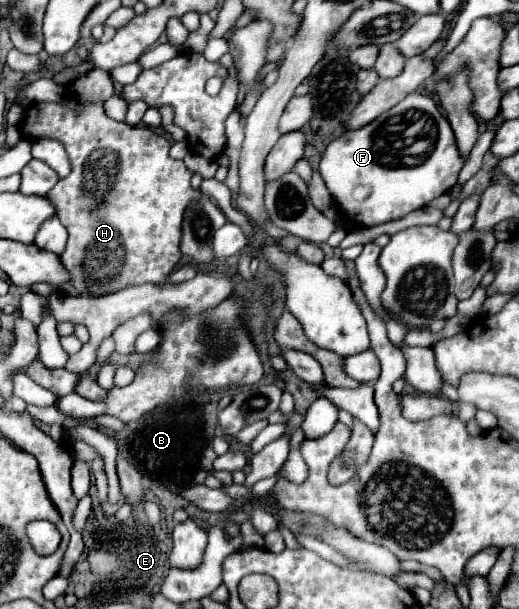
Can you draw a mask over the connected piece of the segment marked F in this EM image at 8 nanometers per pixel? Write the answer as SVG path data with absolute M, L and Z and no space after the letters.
M410 93L370 125L332 139L320 159L320 173L340 213L364 227L400 219L448 193L464 165L448 119L430 95Z

